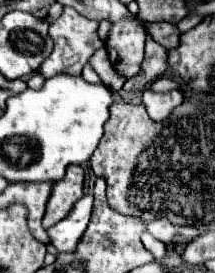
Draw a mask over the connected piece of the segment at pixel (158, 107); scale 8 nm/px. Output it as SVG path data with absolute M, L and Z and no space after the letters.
M174 89L174 91L168 91L168 93L160 93L160 95L144 91L142 95L144 95L142 103L144 103L148 115L152 117L152 121L164 121L172 113L172 109L176 109L184 101L186 91Z

